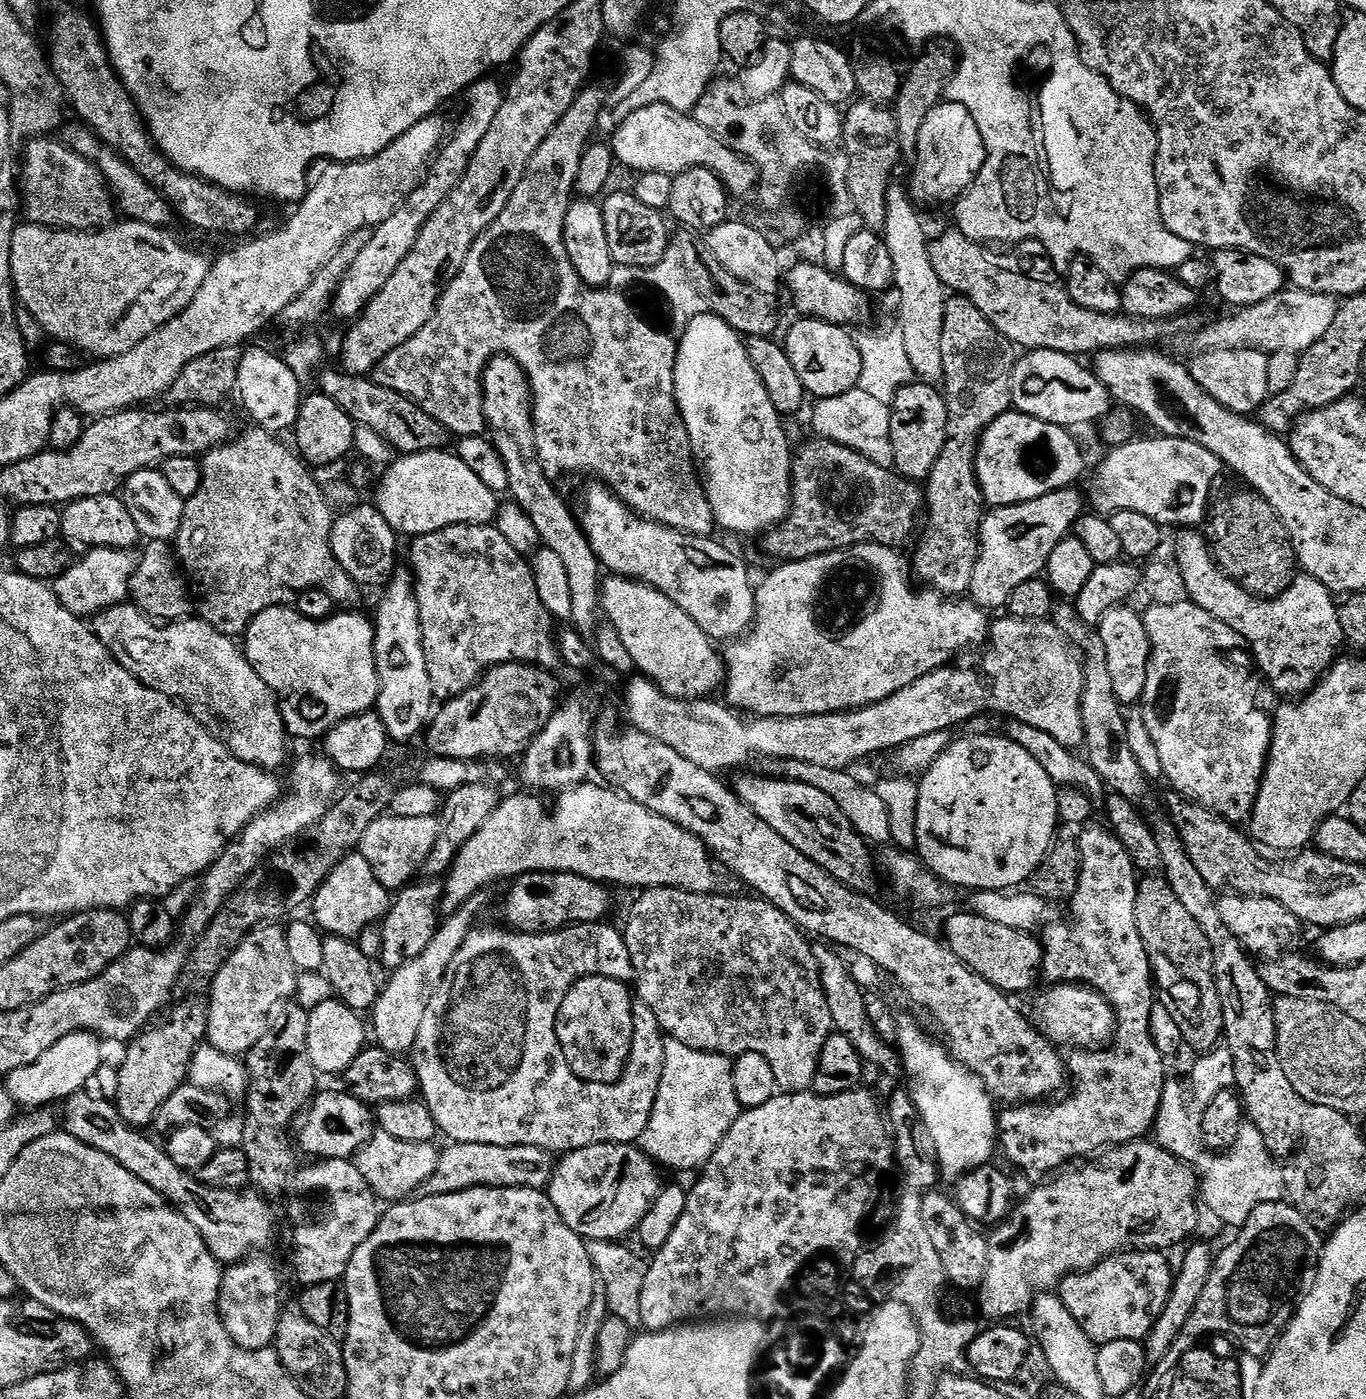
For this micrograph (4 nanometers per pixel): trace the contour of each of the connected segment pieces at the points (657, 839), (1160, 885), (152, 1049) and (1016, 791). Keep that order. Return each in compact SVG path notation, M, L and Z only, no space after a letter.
M585 781L563 789L551 809L532 792L521 792L503 797L494 813L486 818L478 834L462 846L452 868L442 884L442 908L445 913L456 912L475 892L487 889L495 880L511 881L527 872L573 872L605 886L621 884L624 888L681 888L687 892L719 893L720 876L716 873L717 861L708 848L682 826L661 815L654 814L641 803L618 793L607 785Z
M1150 874L1143 877L1136 888L1135 904L1134 904L1134 918L1138 927L1138 934L1142 937L1143 945L1152 950L1154 958L1158 958L1160 962L1156 962L1153 966L1153 977L1155 981L1160 984L1166 976L1188 976L1188 980L1194 980L1200 990L1202 990L1202 1010L1198 1012L1198 1020L1202 1026L1186 1026L1186 1034L1182 1040L1185 1045L1198 1050L1197 1053L1206 1054L1217 1047L1221 1041L1224 1033L1225 1018L1222 1016L1221 998L1218 995L1217 982L1214 978L1214 956L1213 950L1210 947L1210 942L1207 941L1206 934L1203 934L1199 929L1198 922L1189 914L1186 906L1175 897L1174 890L1161 875Z
M184 998L168 1016L165 1024L149 1026L127 1045L124 1061L116 1072L114 1103L118 1114L132 1128L141 1130L155 1125L158 1110L166 1098L186 1083L194 1050L208 1035L208 1005L200 998Z
M1000 734L967 735L953 739L930 770L919 777L915 851L945 885L972 892L1007 893L1027 885L1052 849L1058 827L1058 786L1013 740Z

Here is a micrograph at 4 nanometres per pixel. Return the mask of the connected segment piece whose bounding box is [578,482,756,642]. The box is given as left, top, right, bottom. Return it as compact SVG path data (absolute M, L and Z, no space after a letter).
M588 482L584 488L584 501L578 507L580 527L584 529L586 538L594 550L601 565L613 576L629 576L631 580L642 580L662 590L674 606L686 610L698 626L713 642L731 642L744 635L756 618L756 588L754 580L748 577L748 568L727 548L719 544L716 538L707 536L691 536L652 520L646 520L631 508L627 508L612 492L607 484Z

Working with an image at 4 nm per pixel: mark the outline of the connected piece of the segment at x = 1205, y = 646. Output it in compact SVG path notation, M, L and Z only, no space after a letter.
M1187 598L1172 605L1151 605L1143 609L1142 615L1152 647L1152 657L1148 663L1151 679L1172 679L1176 683L1168 717L1165 720L1152 720L1148 724L1148 736L1156 747L1156 760L1165 778L1172 783L1171 791L1196 801L1211 812L1217 812L1223 820L1247 821L1256 805L1264 767L1268 764L1268 751L1272 745L1272 716L1260 709L1260 700L1256 697L1251 678L1224 657L1224 652L1241 647L1240 635L1230 630L1226 622L1218 622L1214 614L1202 610L1202 606Z

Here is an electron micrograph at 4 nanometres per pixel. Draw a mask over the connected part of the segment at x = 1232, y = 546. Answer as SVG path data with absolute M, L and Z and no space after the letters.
M1251 490L1236 492L1228 505L1211 517L1206 539L1216 564L1230 579L1241 584L1253 596L1271 598L1281 596L1298 575L1296 555L1282 518L1274 514L1274 506Z

